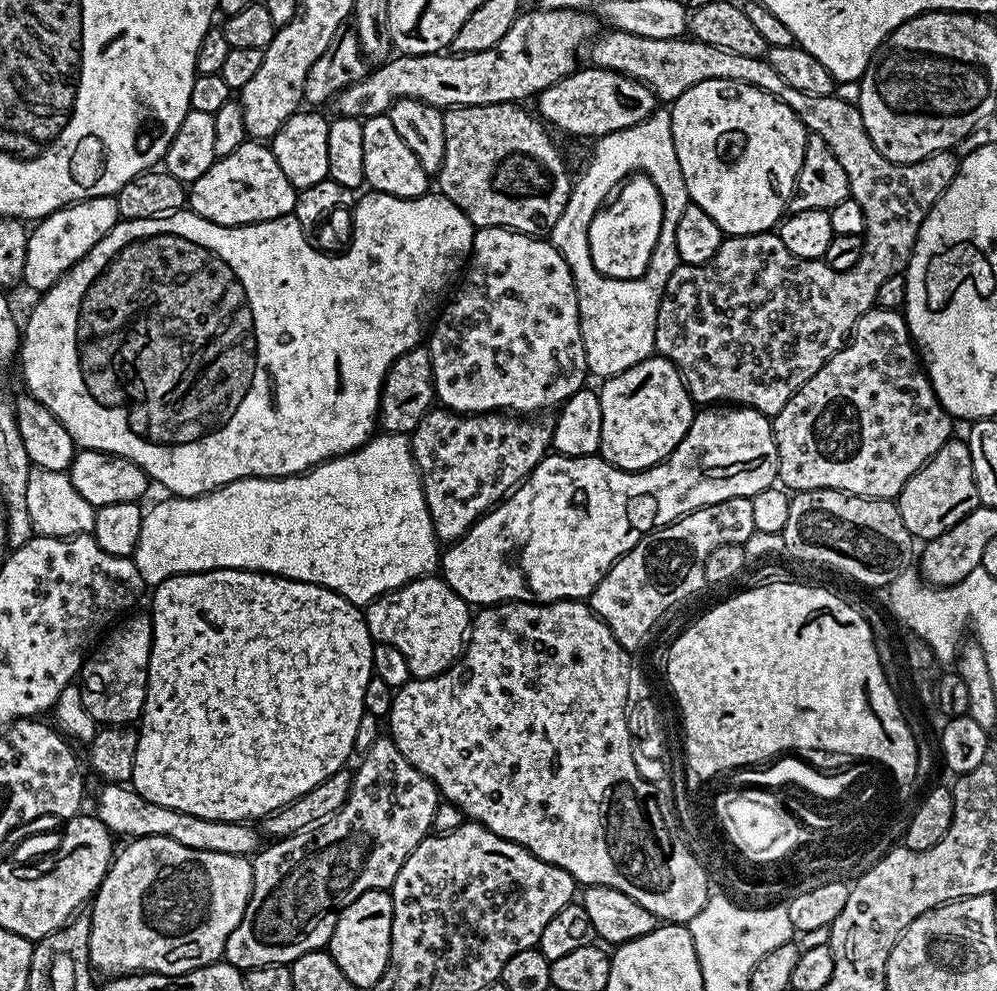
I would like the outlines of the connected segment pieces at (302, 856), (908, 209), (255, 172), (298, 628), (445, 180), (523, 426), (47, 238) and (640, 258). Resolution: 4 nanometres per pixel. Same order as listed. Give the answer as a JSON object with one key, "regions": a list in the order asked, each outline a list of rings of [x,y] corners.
{"regions":[[[[384,734],[381,740],[374,741],[364,761],[354,768],[348,800],[330,819],[307,832],[277,839],[269,848],[261,847],[251,857],[252,893],[242,922],[238,922],[234,934],[226,938],[223,959],[235,968],[247,970],[271,964],[292,965],[302,958],[302,954],[321,951],[334,934],[342,910],[346,910],[358,894],[366,894],[366,890],[375,888],[391,889],[394,878],[398,878],[398,870],[402,870],[402,862],[406,862],[406,858],[410,858],[413,850],[433,831],[432,823],[436,820],[439,804],[442,804],[442,797],[434,782],[410,766],[391,735]]],[[[608,30],[608,33],[606,32],[597,35],[596,39],[591,41],[591,63],[597,68],[605,68],[611,72],[621,72],[623,76],[629,76],[632,80],[642,82],[661,101],[668,100],[667,102],[675,102],[683,92],[690,90],[690,86],[698,86],[698,82],[706,82],[707,80],[733,80],[734,82],[749,84],[763,92],[768,92],[774,98],[782,101],[786,106],[790,106],[790,110],[794,110],[794,114],[803,122],[805,129],[811,135],[820,136],[825,140],[826,146],[830,146],[830,150],[834,150],[834,158],[838,158],[838,163],[842,165],[842,170],[846,170],[848,195],[854,202],[858,202],[858,206],[862,206],[862,214],[866,214],[862,258],[858,258],[858,262],[854,262],[854,266],[850,266],[850,270],[835,272],[834,270],[830,270],[830,266],[824,264],[823,259],[803,260],[802,258],[798,258],[794,254],[790,254],[790,250],[786,250],[786,246],[779,234],[775,231],[770,231],[750,234],[749,236],[728,236],[722,242],[722,246],[718,246],[718,254],[714,254],[714,258],[710,258],[710,262],[706,262],[705,264],[677,263],[674,274],[670,274],[670,278],[666,282],[664,293],[658,306],[658,318],[656,319],[656,329],[654,330],[656,352],[659,355],[665,356],[680,371],[680,376],[688,388],[688,393],[692,395],[693,401],[700,406],[712,406],[717,403],[715,400],[728,400],[724,402],[731,402],[733,405],[743,406],[745,408],[753,408],[755,412],[761,412],[763,416],[774,418],[780,413],[782,406],[786,406],[786,402],[790,402],[790,398],[795,392],[803,384],[810,382],[810,378],[814,378],[814,374],[818,374],[818,370],[822,370],[822,366],[826,366],[826,362],[830,362],[830,358],[834,358],[834,354],[838,354],[841,348],[848,343],[850,333],[855,329],[858,318],[862,318],[862,314],[866,314],[874,307],[876,295],[878,294],[878,286],[882,286],[882,282],[886,282],[886,278],[901,275],[907,269],[908,260],[912,256],[912,248],[916,244],[916,236],[920,232],[922,222],[928,217],[928,209],[932,208],[938,202],[938,198],[944,193],[946,186],[950,186],[950,182],[956,176],[956,169],[958,167],[957,157],[951,151],[947,151],[935,152],[913,164],[895,164],[894,162],[890,162],[874,146],[874,142],[870,138],[870,134],[860,117],[860,109],[853,101],[851,104],[850,101],[843,100],[840,94],[833,94],[826,98],[814,98],[814,94],[802,94],[802,90],[794,90],[794,86],[786,86],[786,82],[782,82],[778,70],[774,70],[774,66],[770,66],[770,62],[765,57],[746,58],[746,54],[734,54],[730,50],[721,50],[718,46],[706,46],[706,42],[691,38],[667,40],[666,38],[642,38],[638,34],[618,32],[615,30]]],[[[245,142],[242,146],[238,146],[238,150],[234,150],[234,154],[217,158],[210,166],[210,170],[202,174],[202,178],[187,185],[186,204],[190,211],[210,222],[227,228],[237,228],[243,224],[257,224],[293,215],[297,191],[298,189],[286,178],[286,174],[282,174],[282,166],[278,166],[272,149],[267,143]]],[[[216,568],[212,572],[185,572],[182,576],[171,576],[155,585],[152,596],[152,649],[150,650],[150,662],[148,663],[148,689],[144,699],[144,711],[140,713],[138,721],[138,754],[134,754],[134,774],[130,784],[142,798],[150,802],[158,802],[158,806],[170,806],[170,810],[182,810],[182,814],[194,814],[198,818],[210,818],[211,820],[238,820],[241,822],[256,822],[261,818],[270,816],[280,808],[285,808],[290,802],[302,798],[314,786],[326,782],[338,771],[345,767],[352,756],[352,747],[356,744],[356,735],[360,732],[360,723],[366,720],[364,699],[366,698],[366,682],[374,675],[372,670],[372,645],[374,643],[371,634],[368,633],[368,624],[364,620],[364,612],[355,604],[351,604],[346,598],[342,598],[329,588],[323,588],[317,584],[307,584],[297,580],[288,580],[284,576],[265,574],[259,570],[241,570],[239,568]]],[[[516,102],[444,112],[446,152],[438,173],[438,192],[467,214],[473,229],[509,228],[540,236],[551,233],[554,222],[562,218],[574,180],[548,137],[549,129],[533,116]]],[[[443,406],[433,407],[432,411],[425,414],[422,422],[418,422],[418,426],[411,432],[410,443],[438,541],[455,542],[466,535],[476,520],[495,508],[535,470],[538,462],[549,455],[552,448],[553,423],[553,417],[548,414],[536,414],[531,418],[524,414],[503,412],[465,414],[450,412]]],[[[99,196],[98,198],[90,198],[89,200],[80,200],[76,204],[69,204],[67,208],[59,208],[57,212],[52,212],[44,217],[29,231],[28,245],[26,246],[26,270],[24,271],[23,283],[29,284],[36,291],[36,294],[43,294],[49,288],[54,287],[72,267],[78,263],[86,254],[90,254],[90,250],[94,250],[94,246],[98,246],[98,242],[102,242],[102,238],[106,238],[106,234],[110,234],[110,230],[114,230],[114,226],[121,221],[118,214],[118,202],[115,196]]],[[[640,173],[626,179],[590,224],[590,254],[595,269],[612,278],[636,278],[642,274],[658,240],[661,222],[661,195],[653,182]]]]}

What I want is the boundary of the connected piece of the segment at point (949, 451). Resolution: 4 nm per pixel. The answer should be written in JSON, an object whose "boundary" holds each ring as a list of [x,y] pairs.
{"boundary":[[[953,438],[906,482],[900,491],[898,507],[902,514],[902,522],[906,522],[906,530],[917,541],[927,542],[938,538],[938,534],[946,534],[950,526],[962,522],[966,514],[970,514],[980,504],[978,490],[974,482],[974,466],[970,462],[970,450],[963,439]]]}

